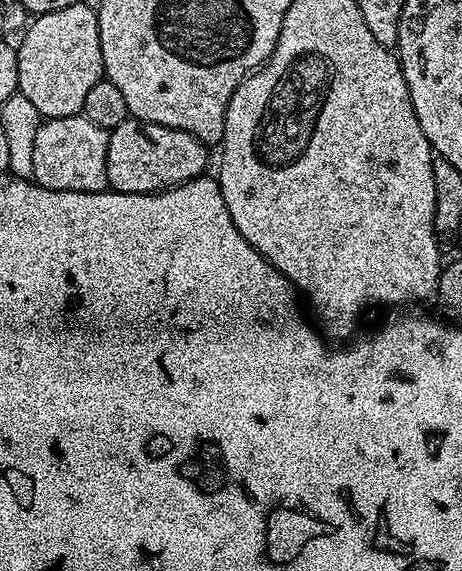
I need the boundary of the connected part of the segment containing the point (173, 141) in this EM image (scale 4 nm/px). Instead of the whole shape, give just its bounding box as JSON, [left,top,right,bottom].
[107,119,208,193]

